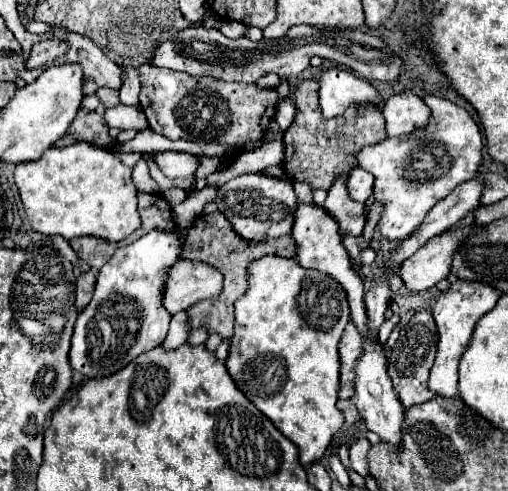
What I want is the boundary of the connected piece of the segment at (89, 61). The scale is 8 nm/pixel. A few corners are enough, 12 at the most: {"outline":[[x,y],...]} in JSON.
{"outline":[[44,33],[60,37],[68,51],[54,65],[78,63],[84,69],[84,95],[100,87],[120,89],[120,67],[100,47],[78,33]]}

